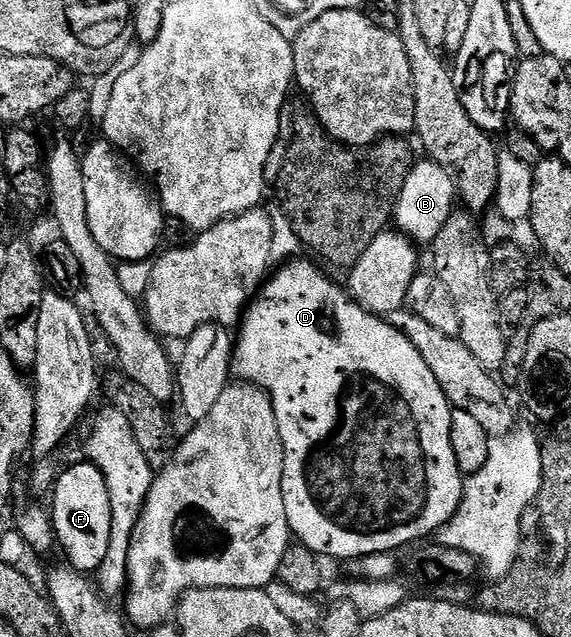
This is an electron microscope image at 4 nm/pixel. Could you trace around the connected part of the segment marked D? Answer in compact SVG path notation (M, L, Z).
M291 259L291 260L288 260L288 261L287 261L287 262L286 262L286 263L283 263L283 264L280 264L280 265L283 265L283 266L281 266L281 267L280 267L280 269L279 269L279 270L277 270L277 269L278 269L278 268L276 268L276 269L275 269L275 270L274 270L274 272L272 272L272 273L271 273L271 274L270 274L270 276L268 276L268 277L267 277L267 278L266 278L266 281L265 281L265 284L264 284L264 285L263 285L263 286L262 286L262 288L260 288L260 290L259 290L259 292L258 292L258 294L257 294L257 296L256 296L256 297L255 297L255 298L254 298L254 300L252 300L252 301L251 301L251 302L250 302L250 304L248 304L248 306L247 306L247 308L246 308L246 310L245 310L245 312L244 312L244 314L243 314L243 316L242 316L242 318L241 318L241 324L240 324L240 325L239 325L239 326L238 326L238 329L237 329L237 332L239 332L239 337L238 337L238 333L237 333L237 340L236 340L236 341L235 341L235 342L234 342L234 356L233 356L233 373L234 373L234 376L235 376L235 377L236 377L236 378L238 378L238 380L239 380L239 381L240 381L240 382L243 382L243 383L246 383L246 384L249 384L249 385L257 385L257 386L259 386L259 387L261 387L261 388L262 388L262 389L263 389L263 390L265 390L265 391L266 391L266 392L267 392L267 393L268 393L268 394L269 394L269 395L270 395L270 396L271 396L271 402L272 402L272 403L273 403L273 411L274 411L274 412L275 412L275 414L276 414L276 415L277 415L277 427L278 427L278 428L279 428L279 434L280 434L280 435L281 435L281 439L282 439L282 440L283 440L283 448L284 448L284 450L285 450L285 464L284 464L284 467L283 467L283 498L284 498L284 499L285 499L285 515L286 515L286 516L287 516L287 522L288 522L288 523L289 523L289 527L290 527L290 528L291 528L291 531L292 531L292 534L293 534L293 537L294 537L294 540L295 540L295 541L296 541L296 542L298 542L298 544L300 544L300 545L303 545L303 546L304 546L304 547L306 547L306 548L309 548L309 549L311 549L311 550L312 550L312 552L314 552L314 553L315 553L315 554L318 554L318 556L319 556L319 557L320 557L320 558L323 558L323 559L326 559L326 557L340 557L340 559L341 559L341 560L343 560L343 561L347 561L347 560L349 560L349 561L348 561L348 562L350 562L350 561L351 561L351 560L352 560L352 559L362 559L362 558L365 558L365 557L368 557L368 556L369 556L369 555L373 555L373 554L374 554L374 553L389 553L389 552L392 552L392 551L399 551L399 548L401 548L401 547L402 547L402 545L407 545L407 544L409 544L409 543L410 543L410 541L419 541L419 540L420 540L420 541L419 541L419 542L422 542L422 541L423 541L423 540L424 540L424 539L427 539L427 538L423 538L423 539L422 539L422 537L427 537L427 536L429 536L429 535L430 535L430 533L431 533L431 536L432 536L432 535L435 535L435 534L438 534L438 531L439 531L439 529L440 529L440 528L441 528L441 527L442 527L442 526L443 526L443 525L444 525L444 524L445 524L445 523L449 523L449 522L450 522L450 521L451 521L451 520L452 520L452 519L453 519L453 515L454 515L454 514L455 514L455 512L456 512L456 511L457 511L457 507L458 507L458 506L459 506L459 504L460 504L460 503L461 503L461 499L462 499L462 498L463 498L463 482L464 482L464 480L465 480L465 477L464 477L464 474L462 474L462 473L460 473L460 471L459 471L459 468L458 468L458 467L457 467L457 459L456 459L456 458L455 458L455 456L454 456L454 455L453 455L453 443L452 443L452 442L451 442L451 414L452 414L452 412L453 412L453 406L452 406L452 404L451 404L451 402L450 402L450 401L448 401L448 399L447 399L447 396L446 396L446 395L445 395L445 391L441 391L441 383L437 383L437 375L433 375L433 371L429 371L429 363L425 363L425 359L423 359L423 358L422 358L422 357L421 357L421 351L417 351L417 347L413 347L413 343L412 343L412 342L411 342L411 341L410 341L410 340L409 340L409 339L408 339L408 338L407 338L407 337L406 337L406 335L404 335L404 333L403 333L403 331L402 331L402 329L398 329L398 327L397 327L397 326L395 326L395 325L392 325L392 324L391 324L391 322L390 322L390 320L387 320L387 319L384 319L384 318L383 318L383 317L382 317L382 316L379 316L379 315L376 315L376 314L374 314L374 313L371 313L371 312L369 312L369 311L368 311L368 309L362 309L362 307L361 307L361 306L359 306L359 304L358 304L358 303L356 303L356 302L355 302L355 301L354 301L354 299L353 299L353 298L351 298L351 294L350 294L350 292L348 292L348 290L347 290L347 289L346 289L346 288L344 288L344 286L343 286L343 285L342 285L342 284L340 284L340 282L339 282L339 285L340 285L340 286L339 286L339 285L338 285L338 283L337 283L337 282L335 282L335 281L330 281L330 279L329 279L329 278L327 278L327 277L326 277L326 275L325 275L325 274L323 274L323 273L322 273L322 271L321 271L321 270L319 270L319 269L318 269L318 267L317 267L317 266L315 266L315 265L313 265L313 264L312 264L312 263L311 263L311 262L309 262L309 261L299 261L299 260L300 260L300 259Z

